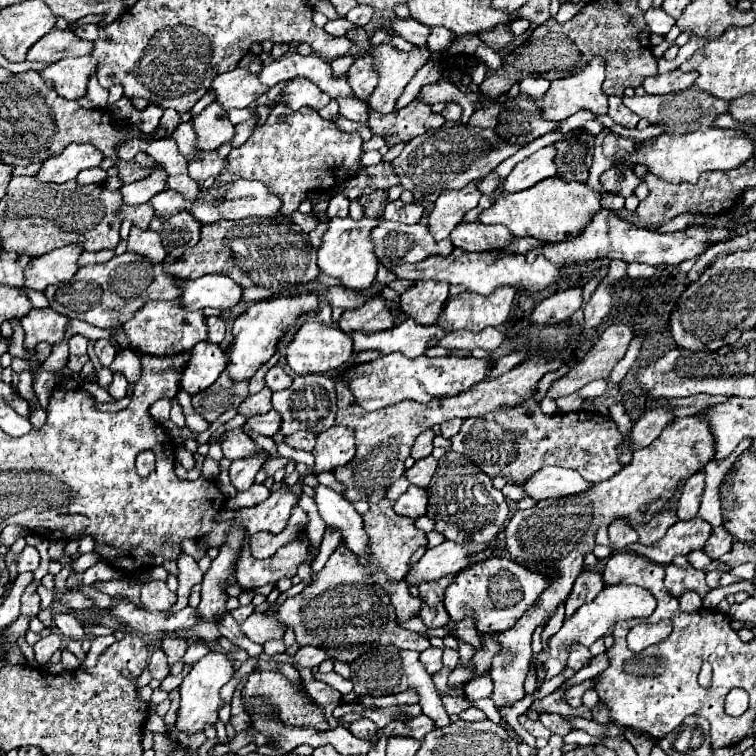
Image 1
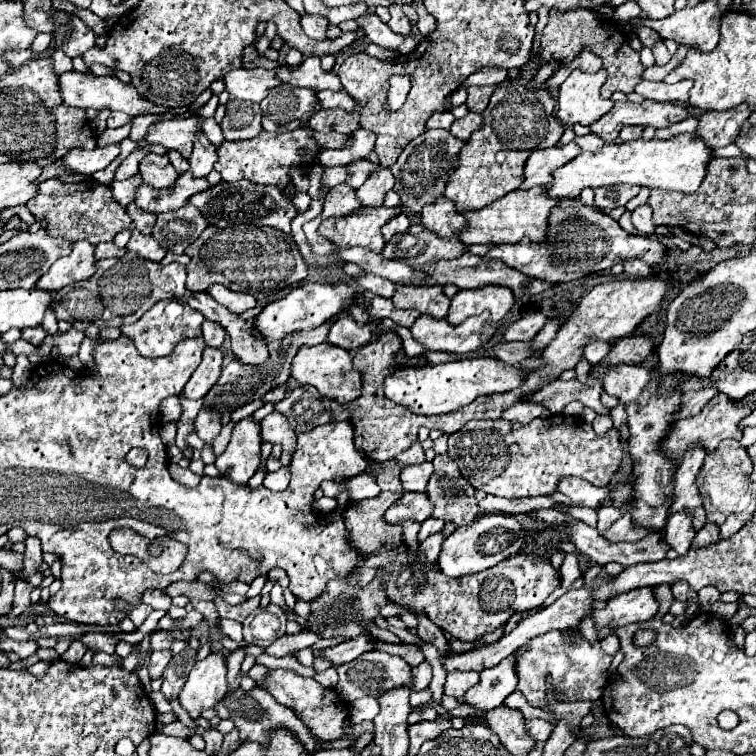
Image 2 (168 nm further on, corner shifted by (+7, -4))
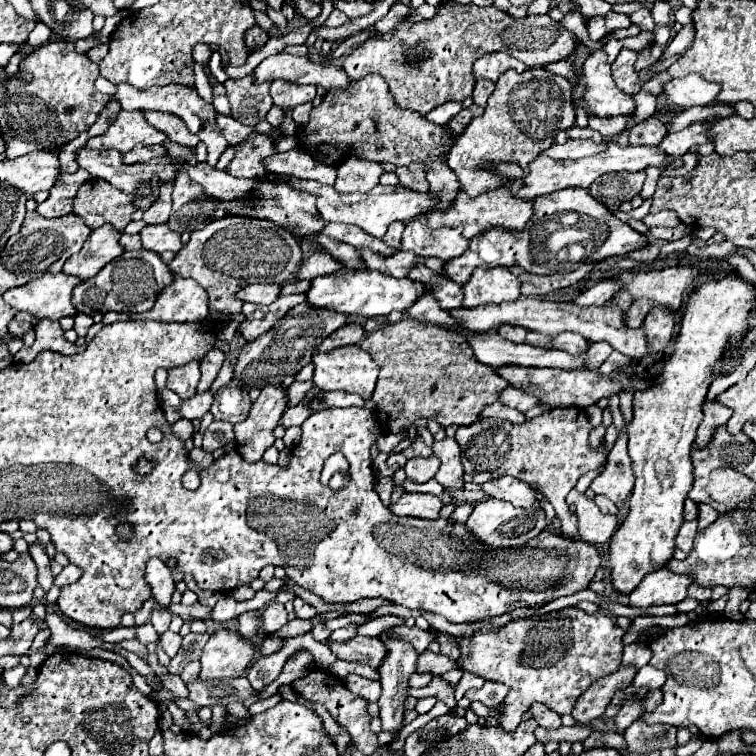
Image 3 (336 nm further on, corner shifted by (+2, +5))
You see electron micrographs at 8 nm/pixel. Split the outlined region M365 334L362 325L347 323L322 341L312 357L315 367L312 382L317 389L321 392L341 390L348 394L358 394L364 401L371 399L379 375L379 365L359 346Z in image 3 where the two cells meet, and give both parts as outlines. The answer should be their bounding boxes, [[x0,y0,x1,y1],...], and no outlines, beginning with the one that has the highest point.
[[317,323,365,352],[312,344,379,401]]

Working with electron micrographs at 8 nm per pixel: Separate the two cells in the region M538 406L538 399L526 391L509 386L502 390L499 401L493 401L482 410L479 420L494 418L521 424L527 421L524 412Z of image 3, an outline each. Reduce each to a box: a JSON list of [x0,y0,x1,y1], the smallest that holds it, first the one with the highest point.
[[499,386,538,413],[479,401,527,424]]

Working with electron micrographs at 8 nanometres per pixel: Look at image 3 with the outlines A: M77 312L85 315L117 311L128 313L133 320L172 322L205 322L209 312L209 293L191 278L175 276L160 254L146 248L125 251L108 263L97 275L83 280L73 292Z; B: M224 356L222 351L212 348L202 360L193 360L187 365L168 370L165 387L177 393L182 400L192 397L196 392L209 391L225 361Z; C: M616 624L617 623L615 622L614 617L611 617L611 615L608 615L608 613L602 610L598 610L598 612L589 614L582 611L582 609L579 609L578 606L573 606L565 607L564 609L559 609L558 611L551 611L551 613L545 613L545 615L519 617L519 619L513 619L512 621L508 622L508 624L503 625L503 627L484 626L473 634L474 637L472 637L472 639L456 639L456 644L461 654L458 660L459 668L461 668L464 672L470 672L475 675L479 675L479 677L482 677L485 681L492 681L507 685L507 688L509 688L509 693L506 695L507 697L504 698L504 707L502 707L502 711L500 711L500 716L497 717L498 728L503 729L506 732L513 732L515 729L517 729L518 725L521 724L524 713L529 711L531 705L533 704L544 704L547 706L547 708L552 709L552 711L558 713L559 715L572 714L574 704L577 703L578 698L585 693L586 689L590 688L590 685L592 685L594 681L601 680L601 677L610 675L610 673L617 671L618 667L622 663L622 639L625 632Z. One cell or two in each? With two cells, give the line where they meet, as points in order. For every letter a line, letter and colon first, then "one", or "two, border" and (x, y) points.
A: two, border (175, 276), (156, 296), (151, 307), (143, 312), (130, 314)
B: two, border (201, 360), (199, 367), (200, 375), (195, 387), (196, 391)
C: one

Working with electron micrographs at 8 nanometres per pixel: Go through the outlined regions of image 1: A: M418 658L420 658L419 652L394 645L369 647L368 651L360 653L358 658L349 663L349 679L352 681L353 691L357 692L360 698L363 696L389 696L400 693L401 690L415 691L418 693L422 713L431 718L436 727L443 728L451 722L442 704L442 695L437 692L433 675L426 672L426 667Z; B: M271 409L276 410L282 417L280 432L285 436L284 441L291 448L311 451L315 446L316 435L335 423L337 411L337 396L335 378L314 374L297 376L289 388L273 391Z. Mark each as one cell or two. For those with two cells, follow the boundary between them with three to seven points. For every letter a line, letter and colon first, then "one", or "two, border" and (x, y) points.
A: one
B: two, border (315, 435), (307, 430), (299, 430), (285, 436)

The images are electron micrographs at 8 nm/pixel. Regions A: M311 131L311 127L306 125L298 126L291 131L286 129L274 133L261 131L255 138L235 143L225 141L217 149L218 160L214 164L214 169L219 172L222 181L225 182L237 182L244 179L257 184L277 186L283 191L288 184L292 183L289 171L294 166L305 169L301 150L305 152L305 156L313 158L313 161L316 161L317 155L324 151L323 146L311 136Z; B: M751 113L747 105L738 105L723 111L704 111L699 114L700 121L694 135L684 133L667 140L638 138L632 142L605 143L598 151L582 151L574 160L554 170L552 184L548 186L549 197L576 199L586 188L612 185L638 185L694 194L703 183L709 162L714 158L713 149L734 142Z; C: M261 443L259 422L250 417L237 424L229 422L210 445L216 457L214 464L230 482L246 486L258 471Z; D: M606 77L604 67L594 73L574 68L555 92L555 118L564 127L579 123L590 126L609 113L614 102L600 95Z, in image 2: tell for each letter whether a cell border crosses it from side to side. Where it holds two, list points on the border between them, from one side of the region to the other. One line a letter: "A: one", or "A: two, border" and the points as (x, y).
A: one
B: two, border (694, 135), (696, 134), (706, 145), (713, 148)
C: two, border (235, 423), (228, 444), (217, 458)
D: one

